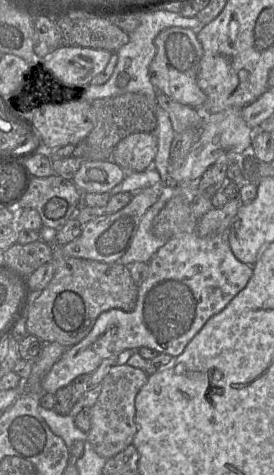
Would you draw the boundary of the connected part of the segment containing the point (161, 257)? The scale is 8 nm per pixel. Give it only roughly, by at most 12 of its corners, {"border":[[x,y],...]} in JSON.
{"border":[[228,229],[148,262],[41,382],[55,392],[126,349],[172,357],[245,288]]}

